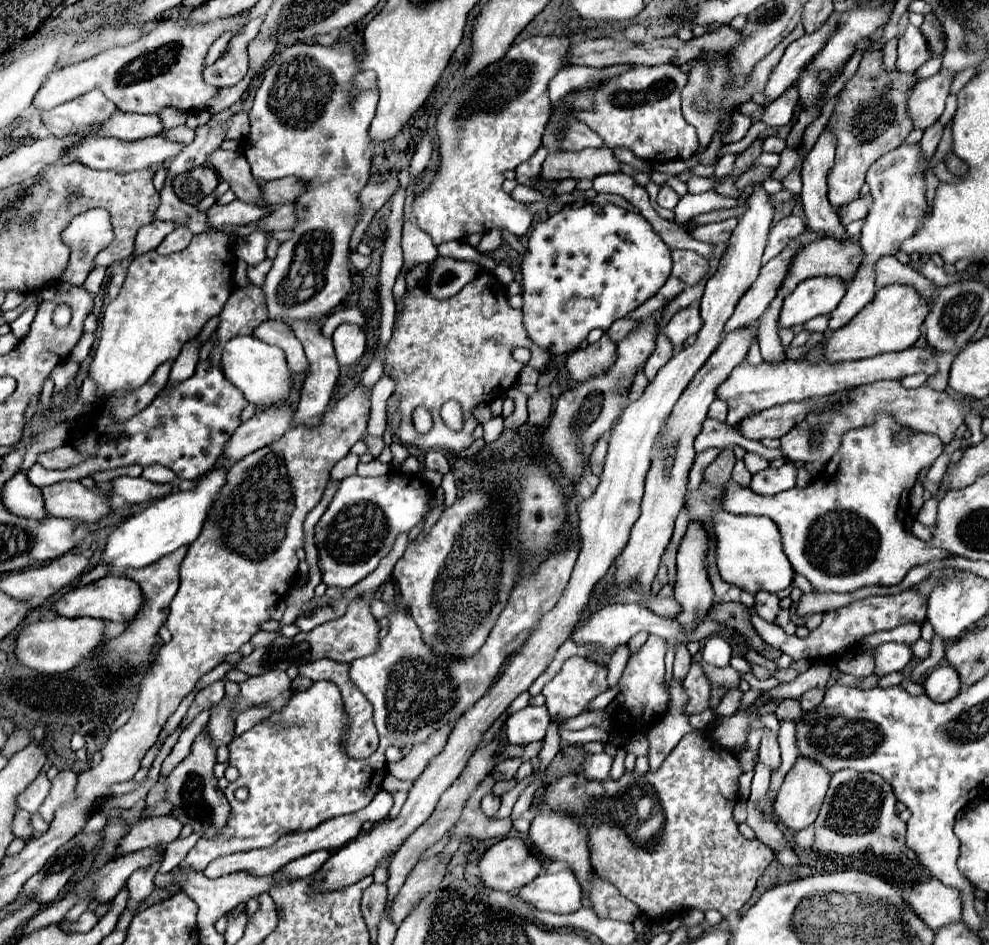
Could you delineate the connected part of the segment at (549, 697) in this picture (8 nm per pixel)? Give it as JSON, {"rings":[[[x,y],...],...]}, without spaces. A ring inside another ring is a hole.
{"rings":[[[572,656],[564,662],[562,670],[544,686],[542,694],[546,696],[546,708],[548,708],[548,714],[550,714],[550,720],[552,722],[558,722],[558,724],[564,724],[568,718],[574,718],[582,712],[588,710],[588,704],[598,696],[602,694],[604,690],[608,690],[608,668],[602,666],[602,664],[596,664],[596,662],[590,662],[590,660],[584,660],[580,656]]]}

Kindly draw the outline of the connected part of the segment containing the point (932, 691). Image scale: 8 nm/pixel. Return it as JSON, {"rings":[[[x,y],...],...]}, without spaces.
{"rings":[[[938,666],[926,676],[922,686],[928,698],[932,698],[934,702],[946,702],[960,692],[962,684],[958,682],[958,674],[954,674],[950,666]]]}

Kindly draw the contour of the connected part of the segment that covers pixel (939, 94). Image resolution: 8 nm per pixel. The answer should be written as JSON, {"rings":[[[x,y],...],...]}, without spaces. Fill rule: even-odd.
{"rings":[[[940,70],[914,86],[914,92],[908,100],[914,128],[924,130],[926,126],[930,126],[930,122],[936,122],[940,118],[940,114],[944,112],[944,100],[950,94],[952,80],[954,74]]]}

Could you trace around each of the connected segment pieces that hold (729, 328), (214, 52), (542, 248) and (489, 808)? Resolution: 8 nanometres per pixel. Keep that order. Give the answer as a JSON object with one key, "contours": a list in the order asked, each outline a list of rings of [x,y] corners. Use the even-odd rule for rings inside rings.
{"contours":[[[[806,230],[800,238],[790,242],[790,246],[786,246],[776,258],[772,258],[766,266],[760,268],[760,274],[754,280],[754,284],[738,300],[738,306],[734,308],[734,314],[730,316],[730,320],[724,326],[724,334],[746,328],[746,326],[752,326],[760,318],[762,310],[766,310],[766,306],[774,298],[774,290],[782,284],[782,278],[786,276],[786,268],[790,266],[790,258],[796,254],[796,250],[802,244],[806,244],[810,240],[816,240],[816,238],[820,238],[820,234],[814,234],[814,232]]],[[[226,32],[212,44],[204,61],[205,66],[212,65],[218,58],[220,58],[233,36],[234,34],[232,34],[232,32]]],[[[614,204],[562,208],[530,232],[528,254],[522,262],[524,326],[544,350],[572,352],[590,330],[608,330],[614,320],[652,298],[670,270],[670,248],[640,214]]],[[[488,794],[482,798],[482,812],[488,816],[488,818],[494,818],[496,812],[500,808],[500,798],[494,796],[494,794]]]]}

